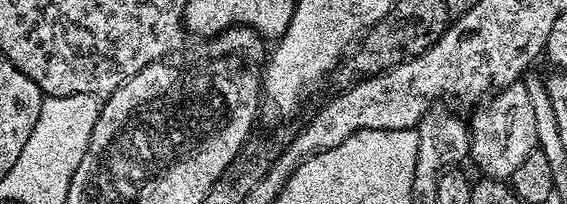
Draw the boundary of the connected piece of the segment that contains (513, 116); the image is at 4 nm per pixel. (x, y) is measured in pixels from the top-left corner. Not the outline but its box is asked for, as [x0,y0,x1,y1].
[469,80,537,181]

